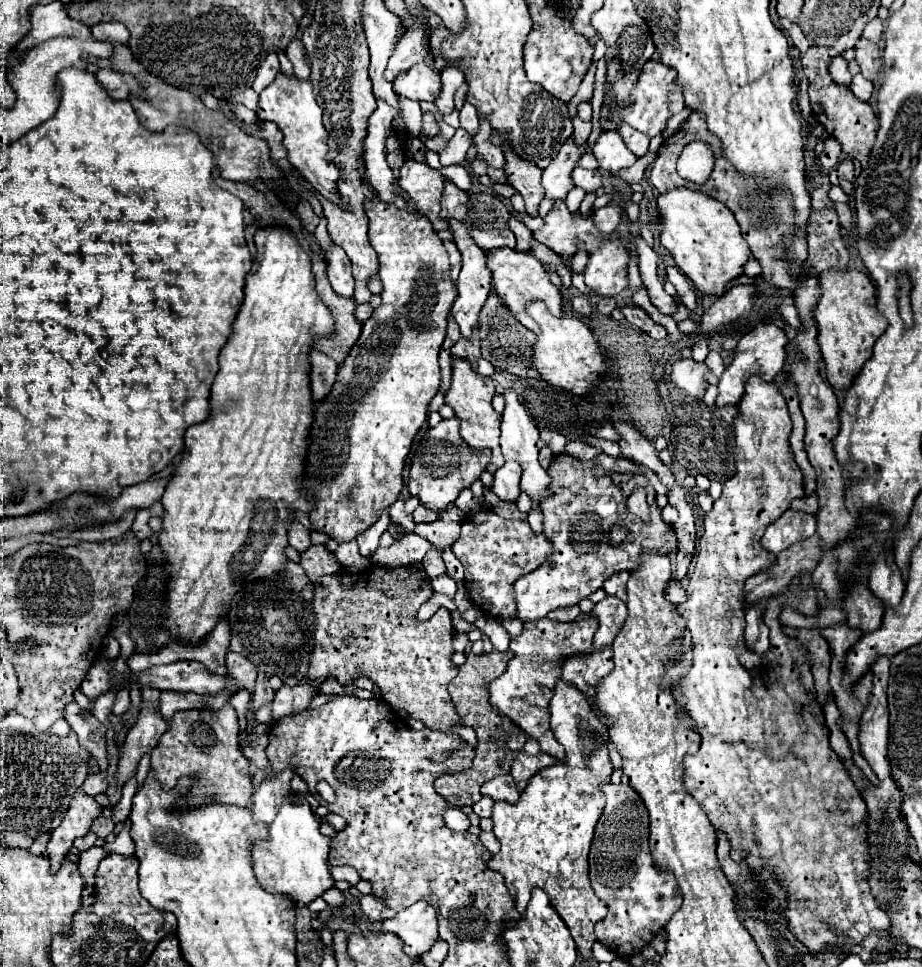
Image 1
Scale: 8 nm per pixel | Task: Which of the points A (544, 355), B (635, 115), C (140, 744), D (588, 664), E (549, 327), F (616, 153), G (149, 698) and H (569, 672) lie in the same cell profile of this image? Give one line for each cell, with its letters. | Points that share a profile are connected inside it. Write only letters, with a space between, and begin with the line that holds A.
A E
B
C G
D H
F

